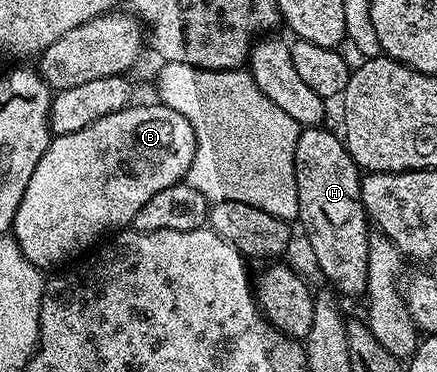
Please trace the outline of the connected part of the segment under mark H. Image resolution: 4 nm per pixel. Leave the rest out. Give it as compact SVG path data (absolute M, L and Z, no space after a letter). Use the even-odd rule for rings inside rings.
M324 125L306 127L298 137L294 153L298 224L308 238L317 269L328 278L327 286L341 296L363 296L368 289L370 220L360 196L362 171L350 157L343 138L326 128Z

